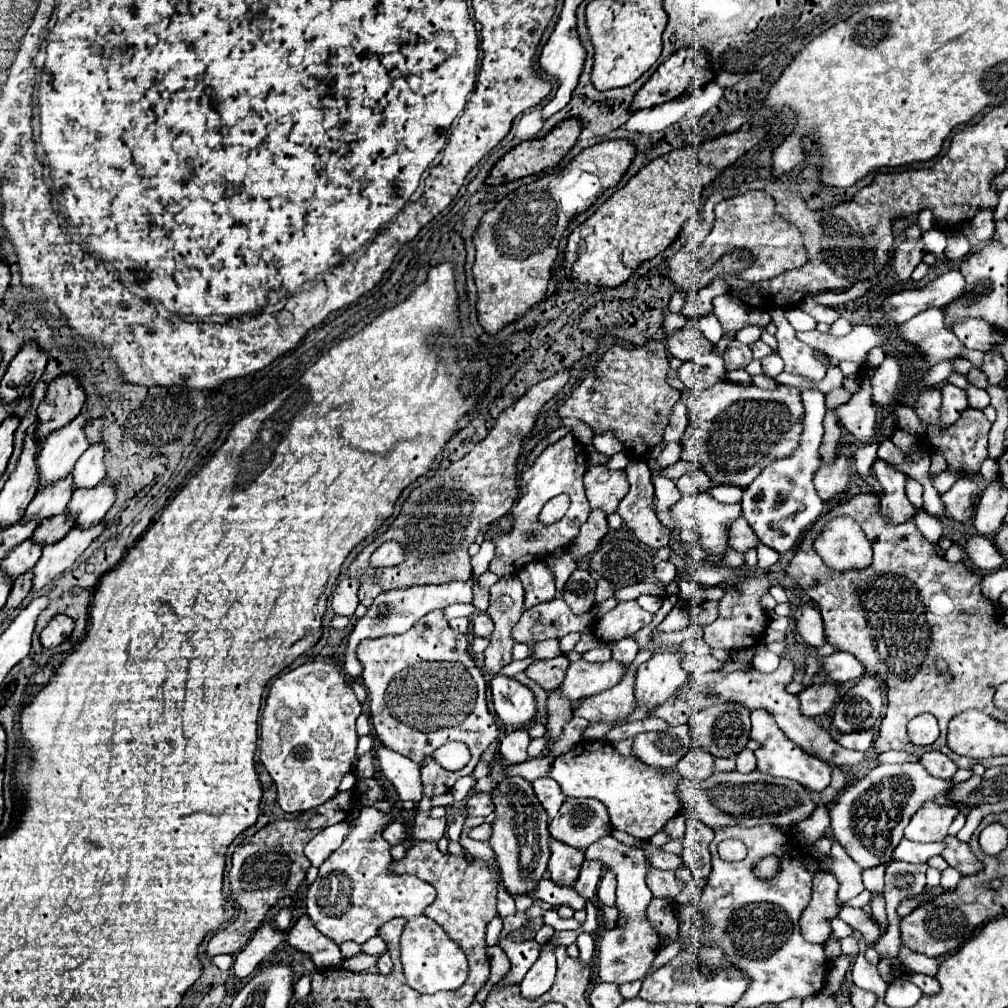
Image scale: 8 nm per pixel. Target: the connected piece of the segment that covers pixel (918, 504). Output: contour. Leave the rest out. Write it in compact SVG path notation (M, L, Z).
M908 478L908 484L906 484L906 496L910 498L910 502L914 504L916 509L921 509L923 506L923 487L916 480L910 480Z

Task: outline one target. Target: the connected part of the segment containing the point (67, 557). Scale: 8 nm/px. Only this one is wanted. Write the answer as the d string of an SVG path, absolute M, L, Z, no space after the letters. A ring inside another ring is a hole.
M104 522L90 530L72 528L60 542L44 548L38 564L32 570L34 572L32 592L42 592L44 586L52 584L56 576L66 572L102 530L104 530Z

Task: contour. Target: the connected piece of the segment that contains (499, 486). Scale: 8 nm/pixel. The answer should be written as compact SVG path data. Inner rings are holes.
M562 370L556 376L532 386L522 398L514 402L514 406L506 408L498 416L490 434L482 442L478 442L470 454L466 454L462 460L458 460L444 472L430 476L410 492L406 502L402 504L400 514L394 518L388 530L378 538L374 538L374 542L364 546L364 550L356 556L356 560L348 568L350 578L360 580L364 572L380 576L378 584L364 580L358 588L358 598L366 608L374 602L374 598L382 590L404 588L412 584L442 584L456 578L458 580L470 578L472 566L468 546L474 542L480 530L492 526L510 512L516 500L516 460L520 454L522 438L532 430L540 408L558 390L562 390L568 378L570 378L568 370ZM390 540L402 544L406 554L404 562L390 568L376 570L370 568L370 556L376 552L380 544Z

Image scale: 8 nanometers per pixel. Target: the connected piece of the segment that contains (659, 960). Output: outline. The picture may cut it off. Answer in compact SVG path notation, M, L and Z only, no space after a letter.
M676 940L676 942L672 942L670 946L666 946L664 950L660 950L658 952L658 956L656 956L656 960L652 962L652 966L650 966L650 970L648 970L648 974L652 974L652 972L656 972L658 968L662 968L664 964L668 964L674 956L676 956L676 952L680 950L680 942Z

